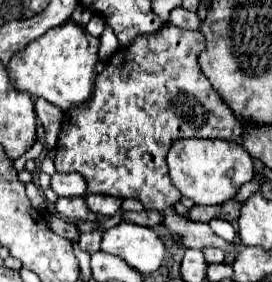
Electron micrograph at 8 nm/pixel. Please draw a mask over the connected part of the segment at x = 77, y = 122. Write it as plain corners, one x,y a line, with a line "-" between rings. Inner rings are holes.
166,23
164,27
160,27
160,31
156,31
156,35
140,35
140,39
132,43
132,47
118,47
106,61
108,69
104,69
96,77
92,99
88,99
88,103
82,103
80,107
72,107
72,111
66,111
54,163
58,173
80,173
86,181
86,193
112,195
120,199
132,197
138,199
144,209
160,211
162,223
168,231
174,231
182,237
184,247
218,247
224,253
232,253
234,243
228,243
214,235
210,225
188,221
174,213
174,203
182,199
182,193
172,185
166,165
166,155
176,139
224,139
238,145
242,139
242,127
232,115
232,109
226,107
226,103
200,71
198,57
204,51
204,45
206,39
202,33
184,31

